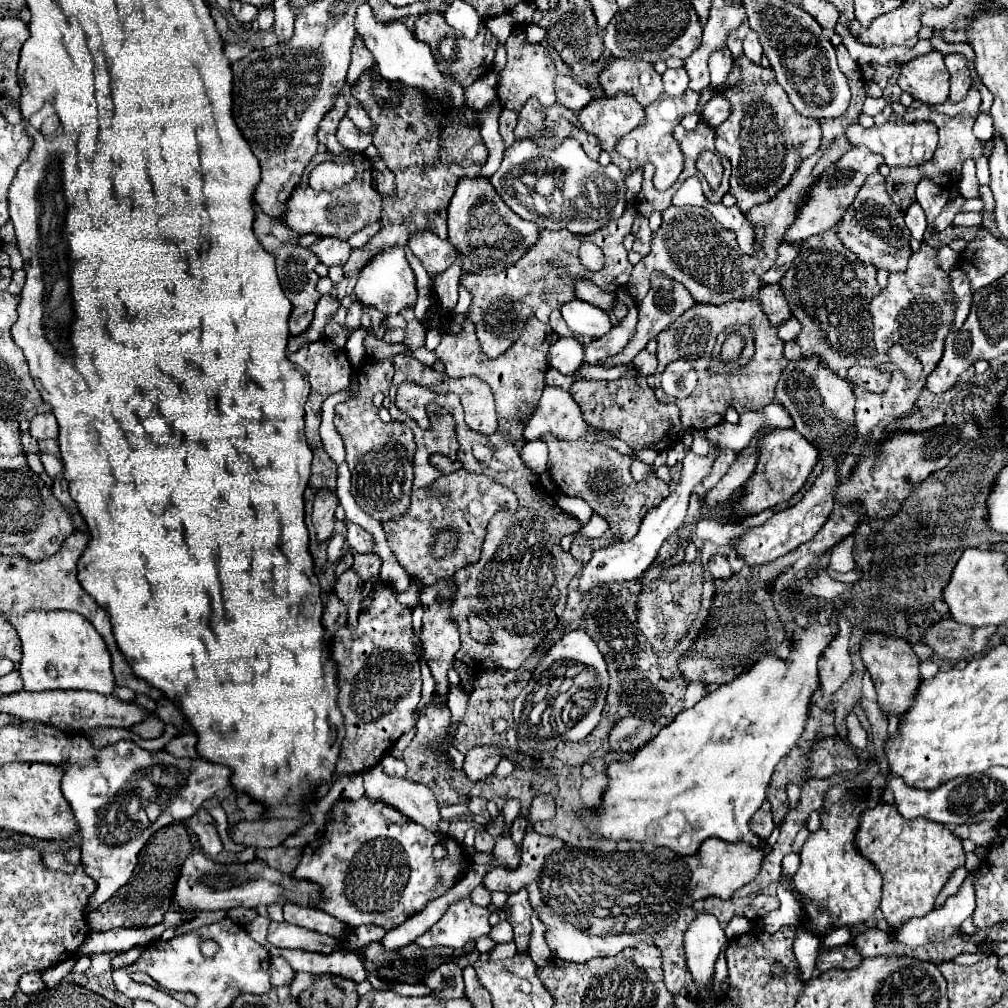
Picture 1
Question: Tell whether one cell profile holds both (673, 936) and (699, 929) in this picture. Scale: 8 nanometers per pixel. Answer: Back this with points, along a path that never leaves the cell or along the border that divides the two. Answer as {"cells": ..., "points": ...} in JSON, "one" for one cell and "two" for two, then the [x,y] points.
{"cells":"two","points":[[698,910],[695,920],[684,932],[684,954],[687,958],[688,970],[692,973],[696,986],[701,987]]}

